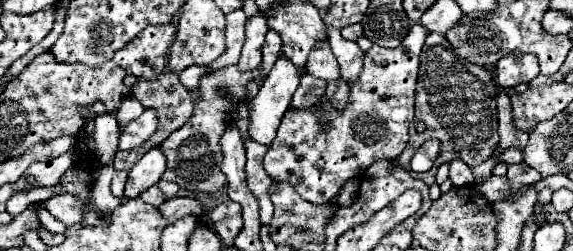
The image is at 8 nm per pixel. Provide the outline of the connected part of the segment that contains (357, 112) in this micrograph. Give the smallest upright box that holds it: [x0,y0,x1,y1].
[264,25,428,205]

